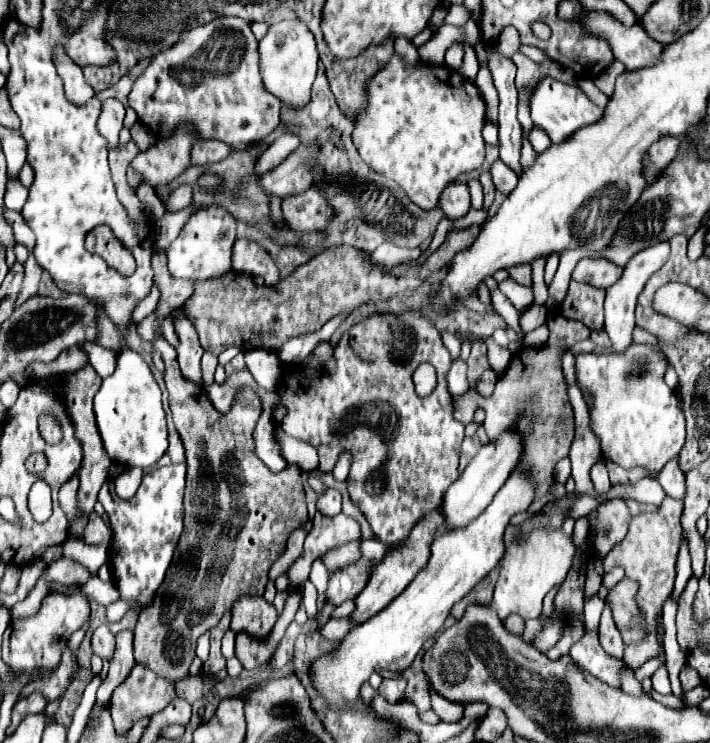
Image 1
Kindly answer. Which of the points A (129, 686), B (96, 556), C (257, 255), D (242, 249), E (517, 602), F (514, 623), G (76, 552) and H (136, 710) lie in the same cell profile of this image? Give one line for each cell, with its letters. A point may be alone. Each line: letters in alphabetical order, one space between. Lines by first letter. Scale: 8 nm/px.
A H
B G
C D
E
F

